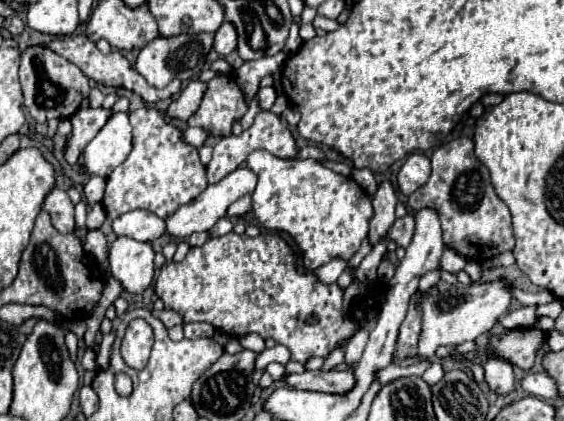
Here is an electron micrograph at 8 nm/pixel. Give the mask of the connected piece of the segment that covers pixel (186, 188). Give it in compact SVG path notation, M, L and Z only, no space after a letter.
M156 108L134 110L130 114L130 124L132 152L108 176L102 206L112 220L136 208L154 212L160 218L168 218L176 208L188 204L206 190L206 168L200 164L198 150L184 144L180 140L182 132Z

